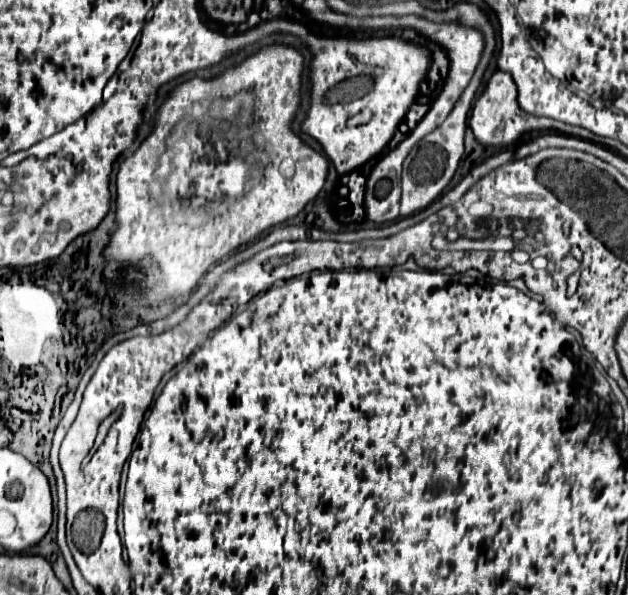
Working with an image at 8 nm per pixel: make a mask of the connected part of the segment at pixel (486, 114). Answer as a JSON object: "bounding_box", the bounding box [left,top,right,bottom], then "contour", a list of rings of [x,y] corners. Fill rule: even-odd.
{"bounding_box":[471,72,561,150],"contour":[[[495,72],[491,80],[487,82],[485,92],[481,98],[475,102],[473,112],[471,112],[471,128],[475,132],[475,138],[481,146],[495,148],[495,150],[505,150],[505,146],[515,146],[523,136],[533,134],[533,132],[555,132],[561,130],[561,122],[549,120],[549,118],[539,118],[533,114],[523,112],[517,106],[517,86],[513,78],[507,72]]]}

